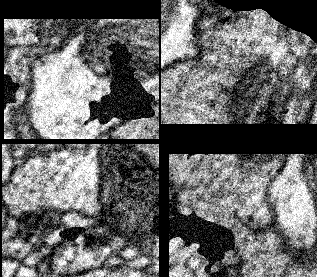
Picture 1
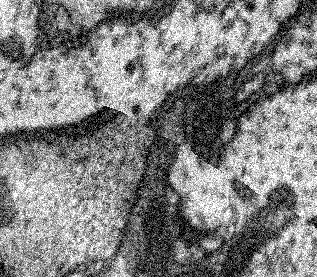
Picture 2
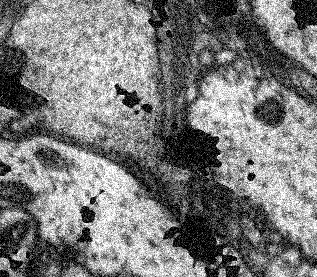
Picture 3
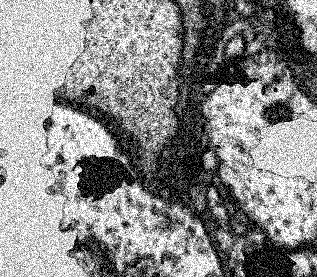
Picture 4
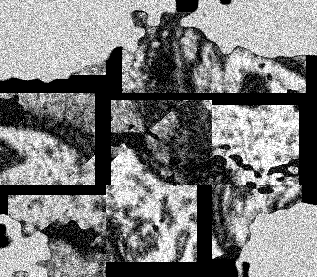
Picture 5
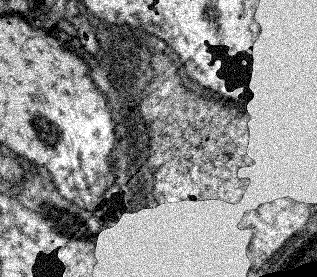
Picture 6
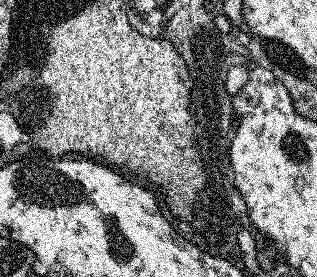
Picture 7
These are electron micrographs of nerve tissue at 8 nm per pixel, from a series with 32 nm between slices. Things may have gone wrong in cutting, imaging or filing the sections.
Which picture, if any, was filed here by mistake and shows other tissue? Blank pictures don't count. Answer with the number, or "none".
1

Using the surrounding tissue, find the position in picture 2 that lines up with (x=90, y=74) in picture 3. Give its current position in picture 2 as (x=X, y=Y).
(x=71, y=199)

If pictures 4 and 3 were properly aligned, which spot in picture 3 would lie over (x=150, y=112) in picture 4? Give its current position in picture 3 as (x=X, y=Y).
(x=136, y=135)

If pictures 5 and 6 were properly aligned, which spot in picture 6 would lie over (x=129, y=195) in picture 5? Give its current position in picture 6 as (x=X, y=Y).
(x=166, y=0)

